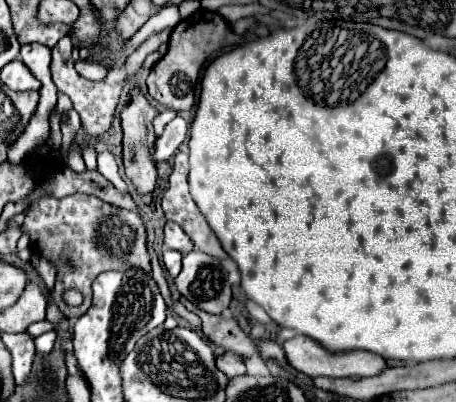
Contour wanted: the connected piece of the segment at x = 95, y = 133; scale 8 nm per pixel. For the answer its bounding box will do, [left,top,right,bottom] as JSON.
[51,30,171,142]

